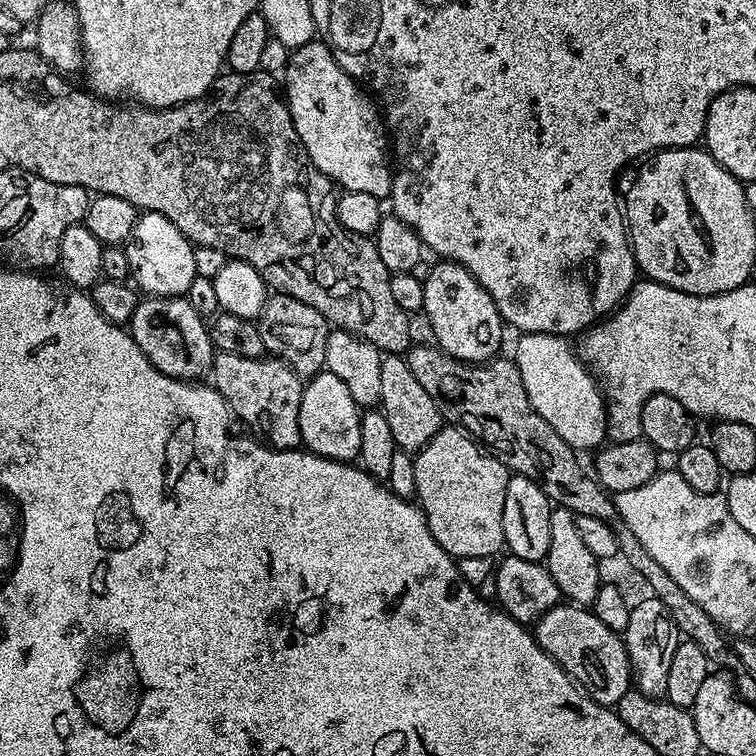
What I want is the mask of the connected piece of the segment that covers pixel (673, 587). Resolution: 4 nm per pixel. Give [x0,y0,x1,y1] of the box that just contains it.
[406,344,740,669]

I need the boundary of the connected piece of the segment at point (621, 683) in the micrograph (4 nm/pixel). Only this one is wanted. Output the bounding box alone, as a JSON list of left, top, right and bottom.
[534,602,632,706]

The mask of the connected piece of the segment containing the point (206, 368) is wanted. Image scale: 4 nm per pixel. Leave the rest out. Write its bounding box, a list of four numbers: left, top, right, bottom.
[130,296,214,382]

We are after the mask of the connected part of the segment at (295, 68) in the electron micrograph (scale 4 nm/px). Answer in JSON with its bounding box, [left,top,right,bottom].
[282,39,391,197]

